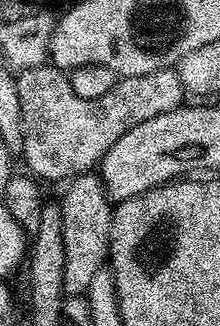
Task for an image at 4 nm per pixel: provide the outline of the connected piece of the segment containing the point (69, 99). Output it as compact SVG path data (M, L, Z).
M53 65L27 67L16 75L18 92L20 93L20 121L22 122L22 145L20 155L26 158L25 170L39 180L62 179L89 172L101 164L102 159L128 133L128 129L136 129L136 125L144 125L144 121L152 121L152 117L162 115L165 111L174 111L183 106L184 92L177 74L173 70L163 69L144 73L143 75L127 75L119 78L115 87L108 89L104 97L79 97L76 89L72 89L69 74Z

